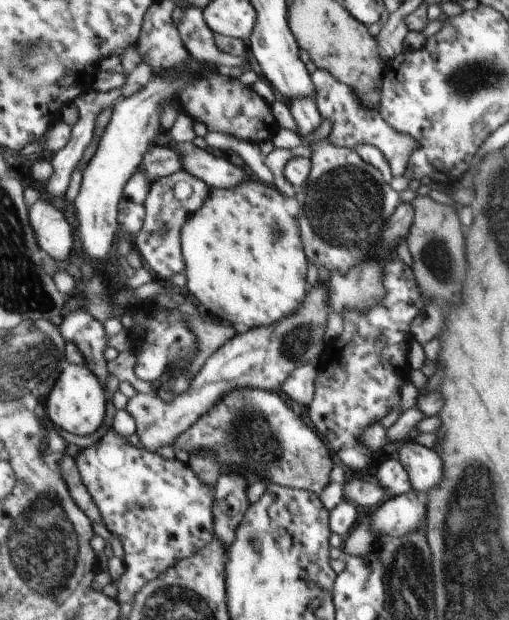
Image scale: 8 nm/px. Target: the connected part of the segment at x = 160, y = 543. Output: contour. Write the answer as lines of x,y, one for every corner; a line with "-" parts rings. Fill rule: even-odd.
112,425
95,444
75,452
84,484
93,496
108,531
119,538
124,549
125,573
113,583
118,587
117,601
131,604
146,583
157,579
177,562
190,558
208,546
216,537
214,502
216,485
207,484
189,467
186,457
164,459
143,446
135,447

